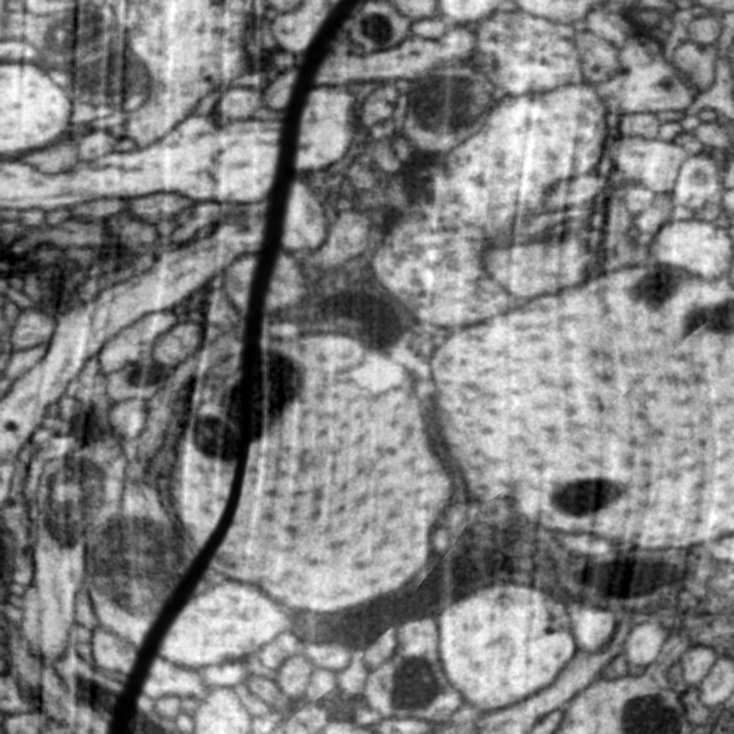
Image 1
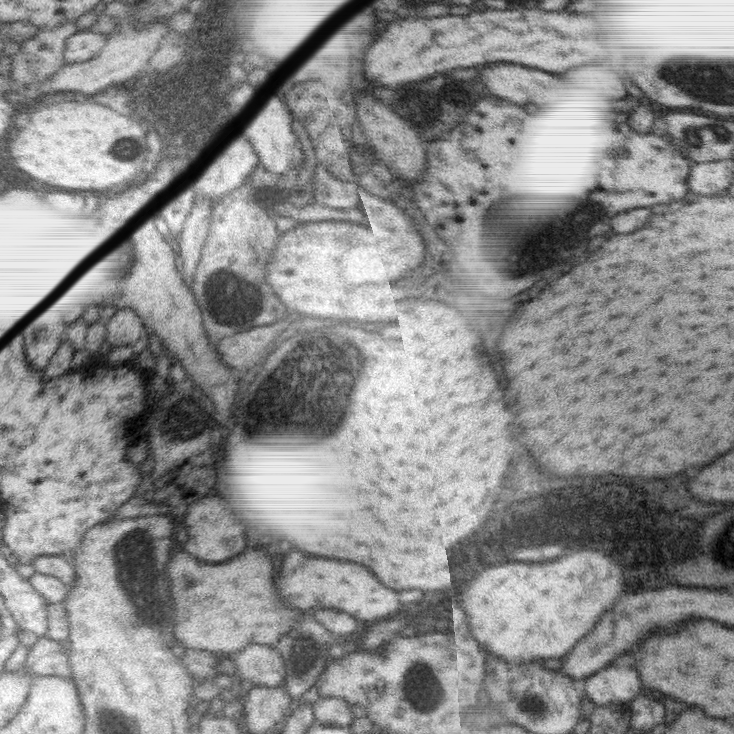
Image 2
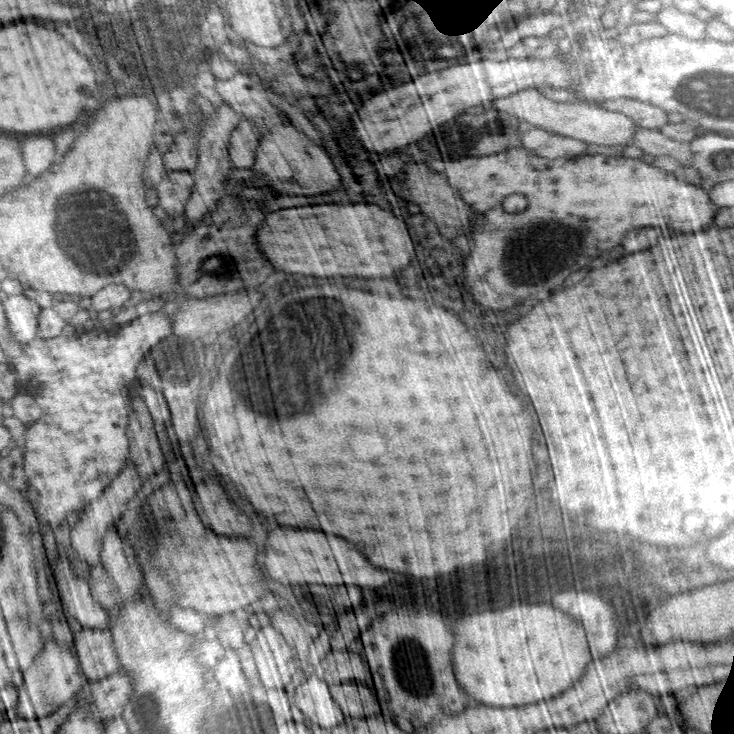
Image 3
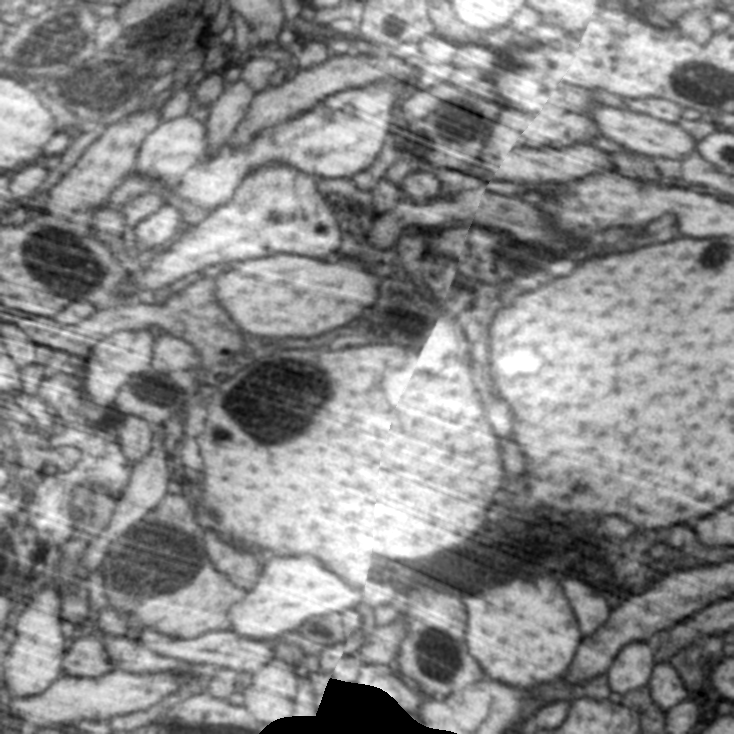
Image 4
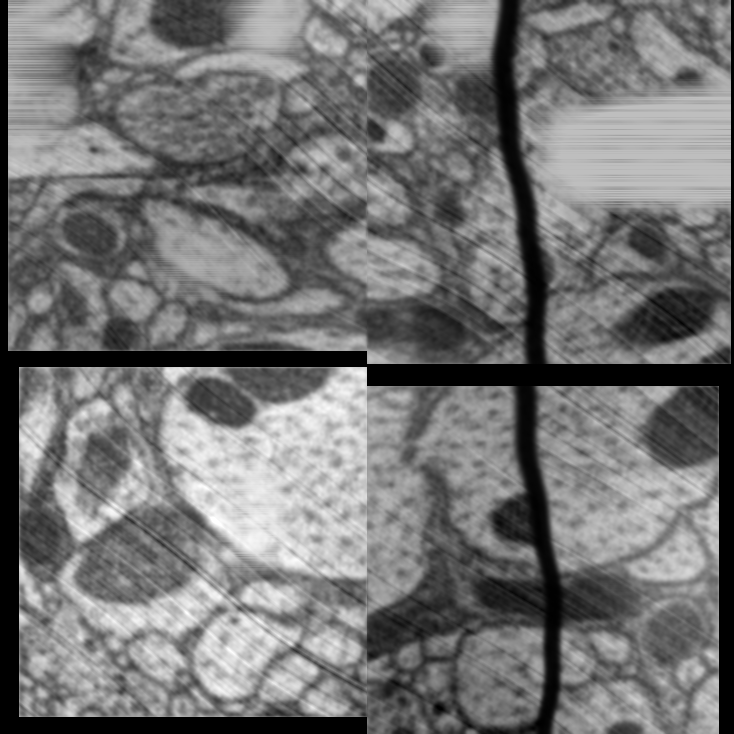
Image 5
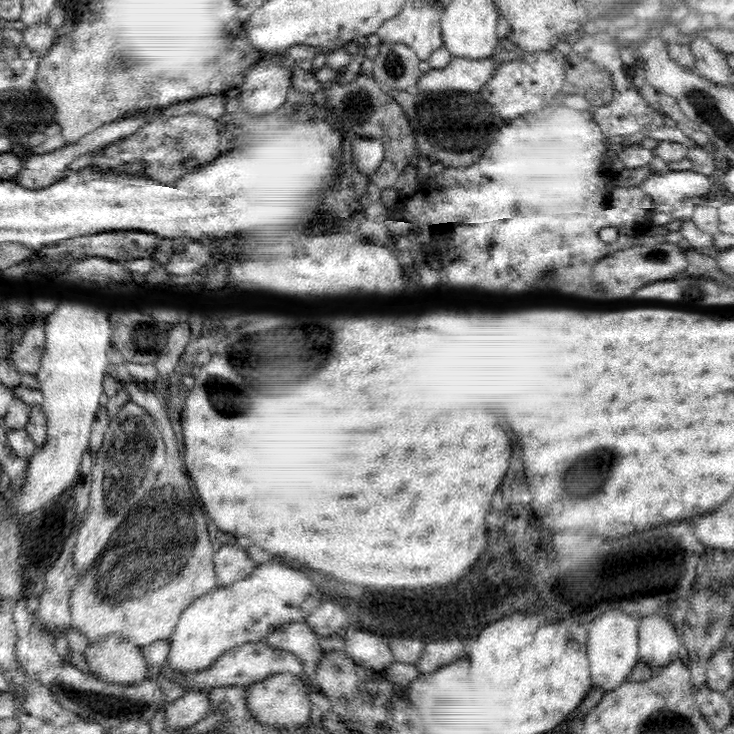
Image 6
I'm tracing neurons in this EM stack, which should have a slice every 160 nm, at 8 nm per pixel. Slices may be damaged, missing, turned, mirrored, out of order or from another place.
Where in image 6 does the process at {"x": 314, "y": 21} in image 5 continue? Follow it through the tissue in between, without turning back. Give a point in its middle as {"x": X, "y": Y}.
{"x": 265, "y": 88}

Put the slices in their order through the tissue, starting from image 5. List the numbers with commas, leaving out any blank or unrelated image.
5, 6, 1, 4, 3, 2

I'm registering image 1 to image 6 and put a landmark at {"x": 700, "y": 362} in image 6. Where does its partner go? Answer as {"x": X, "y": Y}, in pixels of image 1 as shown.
{"x": 696, "y": 399}

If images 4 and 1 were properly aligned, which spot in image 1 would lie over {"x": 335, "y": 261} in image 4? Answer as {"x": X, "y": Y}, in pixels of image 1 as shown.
{"x": 313, "y": 242}

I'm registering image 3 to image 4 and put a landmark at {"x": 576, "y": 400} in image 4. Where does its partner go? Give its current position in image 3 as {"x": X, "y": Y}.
{"x": 578, "y": 415}

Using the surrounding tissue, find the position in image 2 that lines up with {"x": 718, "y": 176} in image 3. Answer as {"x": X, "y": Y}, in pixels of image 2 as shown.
{"x": 702, "y": 157}

